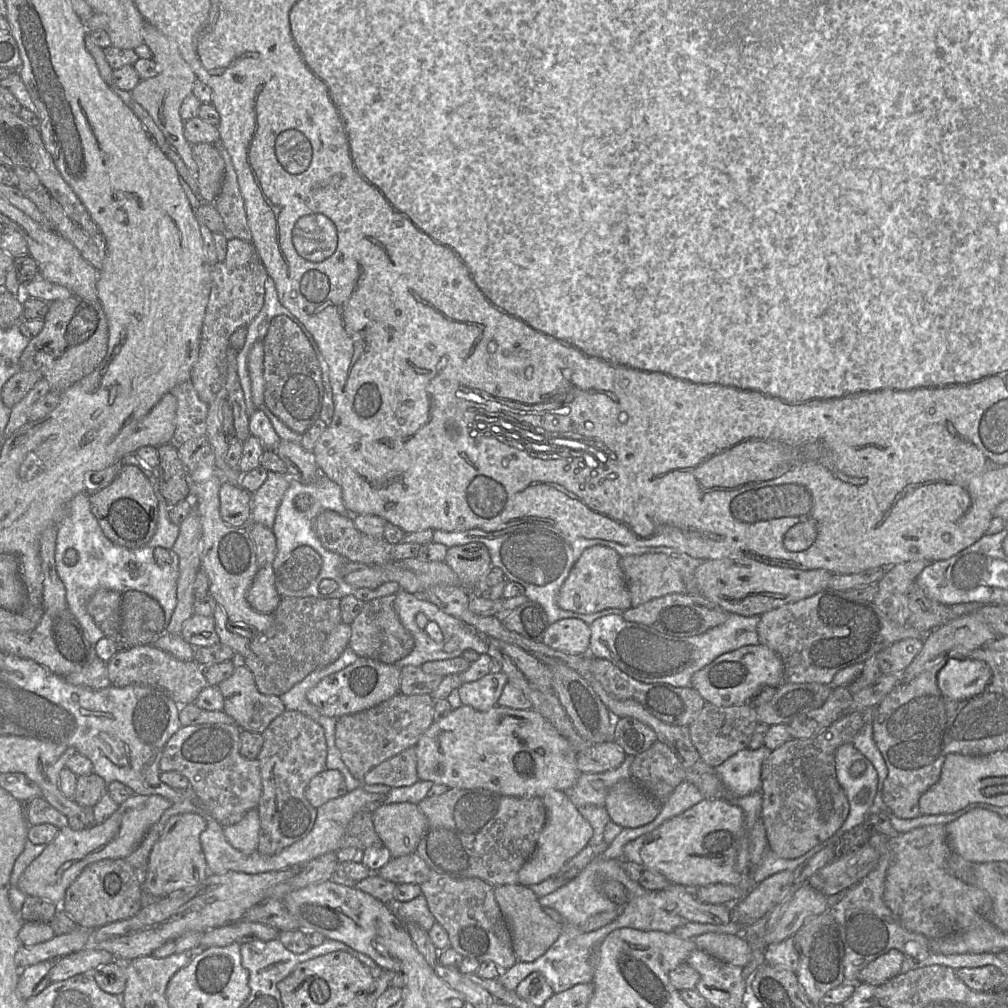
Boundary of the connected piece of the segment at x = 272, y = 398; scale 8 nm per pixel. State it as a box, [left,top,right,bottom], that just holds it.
[264,316,324,435]

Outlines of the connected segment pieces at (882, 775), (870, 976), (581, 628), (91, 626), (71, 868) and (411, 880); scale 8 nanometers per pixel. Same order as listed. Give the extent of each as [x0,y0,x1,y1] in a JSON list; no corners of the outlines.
[[852,722,890,815],[858,949,904,987],[542,618,590,654],[55,483,179,646],[19,794,171,909],[376,853,431,885]]

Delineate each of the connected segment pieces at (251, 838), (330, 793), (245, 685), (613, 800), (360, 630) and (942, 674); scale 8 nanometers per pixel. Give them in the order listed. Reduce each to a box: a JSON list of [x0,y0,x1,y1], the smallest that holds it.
[[223,808,259,855],[305,769,348,809],[217,662,286,733],[605,777,662,828],[348,594,414,664],[937,658,991,700]]

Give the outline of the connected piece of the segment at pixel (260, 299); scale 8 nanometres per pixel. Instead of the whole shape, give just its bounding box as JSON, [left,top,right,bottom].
[191,237,267,405]

